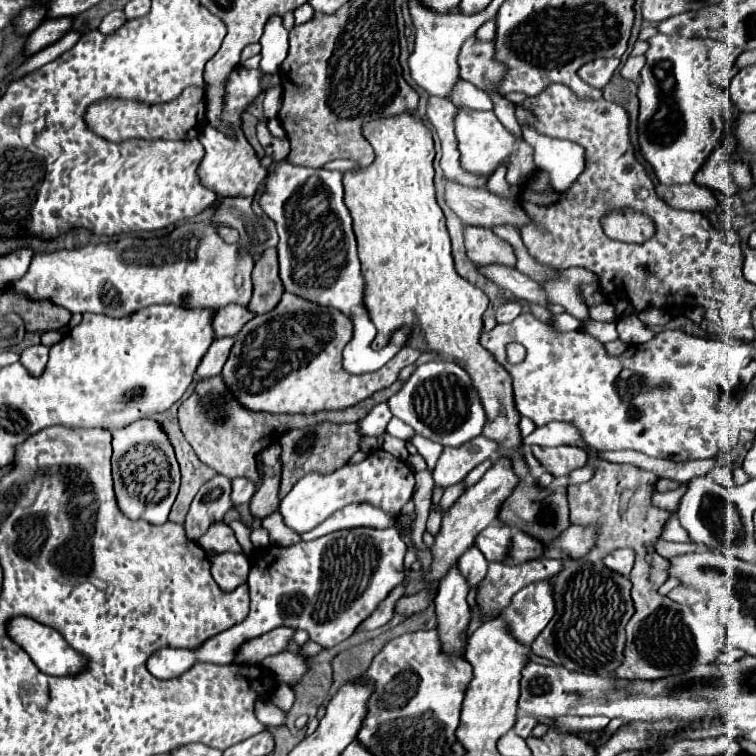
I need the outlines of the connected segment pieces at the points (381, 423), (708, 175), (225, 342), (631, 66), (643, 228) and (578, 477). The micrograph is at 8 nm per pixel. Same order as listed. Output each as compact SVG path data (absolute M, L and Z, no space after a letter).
M380 403L364 419L358 421L358 433L360 435L380 437L386 431L386 425L388 425L390 417L392 417L392 413L390 413L388 405L386 403Z
M724 131L720 145L714 149L714 153L710 153L710 157L706 159L702 169L698 169L698 173L694 175L694 183L716 189L724 195L730 195L730 193L736 193L738 187L734 185L734 179L730 177L730 169L728 169L726 137L728 137L728 133Z
M222 337L222 339L216 339L208 353L202 357L198 369L196 369L196 377L198 379L206 379L206 377L214 377L214 375L220 375L222 371L222 365L226 363L228 359L228 353L230 353L230 347L232 347L234 339L232 337Z
M640 55L640 57L628 57L628 61L620 69L620 75L624 79L628 79L628 81L636 81L640 77L640 69L644 67L644 63L646 63L644 55Z
M628 209L604 217L602 227L608 237L620 241L632 241L632 243L642 243L655 233L655 227L648 217Z
M586 465L586 467L582 467L582 469L572 471L572 473L568 475L568 483L584 483L584 481L588 481L590 477L592 477L592 469Z

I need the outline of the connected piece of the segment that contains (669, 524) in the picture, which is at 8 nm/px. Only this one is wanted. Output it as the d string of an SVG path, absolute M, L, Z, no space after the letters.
M670 517L670 519L664 523L662 539L664 539L664 541L690 541L688 533L682 529L682 525L678 523L676 517Z

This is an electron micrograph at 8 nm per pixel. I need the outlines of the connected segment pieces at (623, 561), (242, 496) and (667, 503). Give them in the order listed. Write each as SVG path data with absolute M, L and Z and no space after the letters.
M616 549L604 557L604 565L610 567L612 571L618 571L620 575L630 575L630 569L634 565L634 551L632 549Z
M234 479L232 481L232 503L234 505L242 505L242 503L248 503L250 501L250 497L254 495L254 491L256 491L256 485L252 483L252 481L248 481L248 479Z
M652 485L652 503L656 507L664 507L664 509L676 511L676 505L678 505L682 495L684 495L684 491L666 491L666 493L660 493L656 489L656 485Z

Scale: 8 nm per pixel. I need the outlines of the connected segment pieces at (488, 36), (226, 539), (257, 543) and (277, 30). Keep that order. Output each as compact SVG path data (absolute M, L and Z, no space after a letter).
M490 19L486 25L482 25L478 31L476 31L476 37L478 41L492 41L496 35L496 25L494 25L494 19Z
M216 523L208 529L206 535L202 535L198 539L198 545L204 549L204 551L214 551L214 553L224 553L224 551L232 551L232 553L242 553L244 549L238 545L236 537L234 537L234 531L224 523Z
M262 527L262 529L254 529L252 531L252 535L250 535L250 539L252 539L252 545L254 545L254 549L266 549L268 545L270 545L270 541L268 541L268 533L266 533L266 529Z
M272 17L268 21L264 35L260 39L260 45L262 45L260 69L264 73L276 73L280 63L288 55L288 31L282 27L280 17Z

